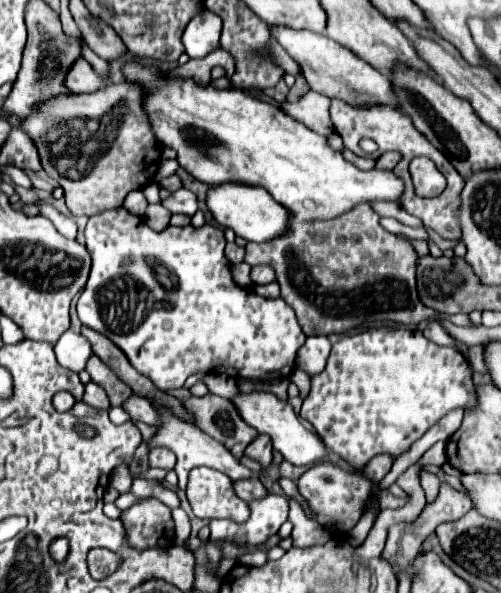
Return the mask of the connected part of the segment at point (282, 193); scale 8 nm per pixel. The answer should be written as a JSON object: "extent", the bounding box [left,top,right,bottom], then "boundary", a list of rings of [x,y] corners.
{"extent":[123,64,405,220],"boundary":[[[125,64],[125,66],[123,66],[123,72],[125,72],[125,76],[127,76],[129,82],[139,82],[139,84],[143,84],[143,88],[145,88],[145,92],[147,92],[147,96],[145,96],[145,110],[147,110],[149,116],[151,116],[151,124],[153,124],[153,130],[155,130],[155,134],[157,134],[157,140],[161,140],[163,146],[169,146],[169,148],[177,150],[177,160],[179,160],[179,164],[181,164],[193,178],[197,178],[199,182],[205,182],[205,184],[209,184],[209,186],[221,186],[221,184],[229,184],[229,182],[245,184],[245,186],[261,186],[261,188],[265,188],[281,206],[285,206],[297,220],[333,220],[333,218],[339,218],[339,216],[347,214],[349,210],[353,210],[357,204],[363,204],[363,202],[365,202],[365,204],[375,202],[375,200],[377,200],[377,202],[401,202],[401,196],[403,196],[403,192],[405,192],[405,184],[403,184],[403,180],[401,180],[399,176],[395,176],[395,172],[391,172],[391,170],[377,170],[377,168],[373,168],[373,170],[369,170],[369,172],[359,170],[357,166],[353,166],[351,162],[347,162],[347,160],[343,158],[341,152],[333,150],[333,148],[329,146],[329,142],[327,142],[323,136],[315,134],[315,132],[309,130],[305,124],[301,124],[301,122],[293,120],[291,116],[283,114],[283,112],[281,112],[277,106],[273,106],[273,104],[267,104],[267,102],[263,102],[263,100],[253,98],[251,94],[237,92],[237,90],[217,90],[217,88],[211,88],[211,86],[197,86],[193,80],[167,80],[167,78],[161,78],[159,72],[157,72],[157,68],[153,68],[153,66]]]}

